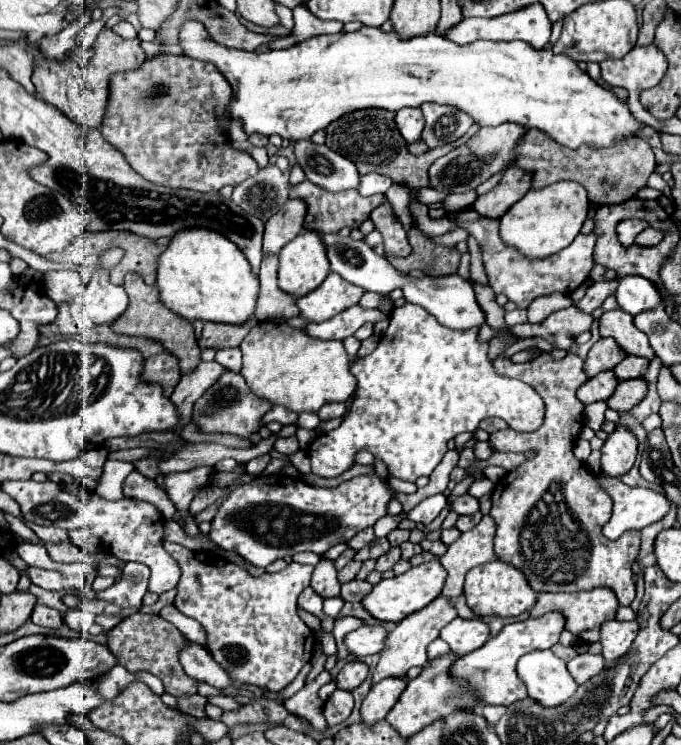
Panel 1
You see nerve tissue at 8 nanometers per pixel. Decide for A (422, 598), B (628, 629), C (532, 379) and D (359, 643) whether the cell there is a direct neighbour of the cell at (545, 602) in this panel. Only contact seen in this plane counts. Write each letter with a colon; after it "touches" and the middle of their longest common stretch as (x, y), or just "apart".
A: apart
B: touches (602, 625)
C: touches (585, 590)
D: apart

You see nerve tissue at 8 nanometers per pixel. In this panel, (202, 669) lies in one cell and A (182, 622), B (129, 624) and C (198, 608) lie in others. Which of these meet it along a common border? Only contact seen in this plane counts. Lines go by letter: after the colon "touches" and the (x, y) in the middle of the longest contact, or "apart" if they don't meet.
A: touches (199, 644)
B: touches (182, 665)
C: touches (221, 666)

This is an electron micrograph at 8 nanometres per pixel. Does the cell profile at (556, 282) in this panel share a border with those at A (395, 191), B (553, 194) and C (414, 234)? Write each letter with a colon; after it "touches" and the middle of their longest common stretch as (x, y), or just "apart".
A: touches (410, 212)
B: touches (528, 255)
C: touches (422, 232)

